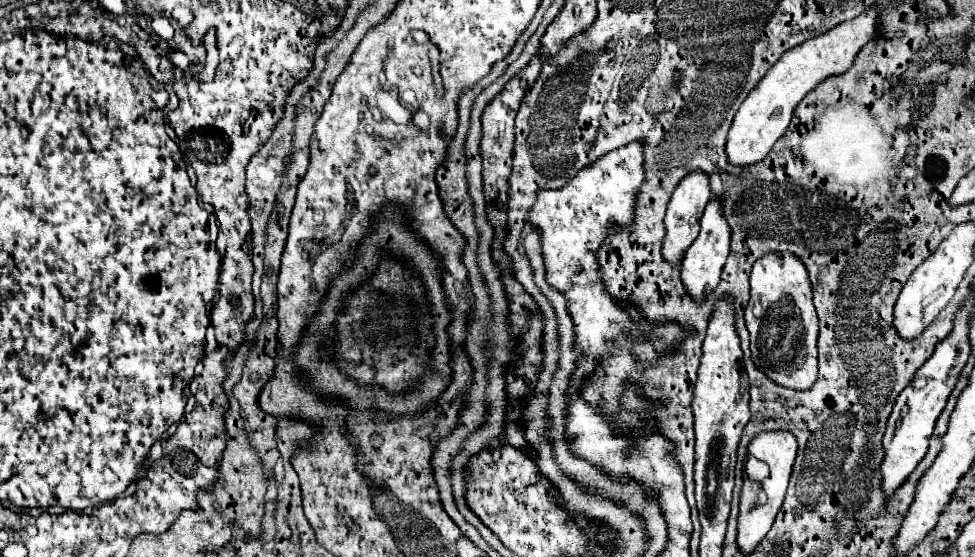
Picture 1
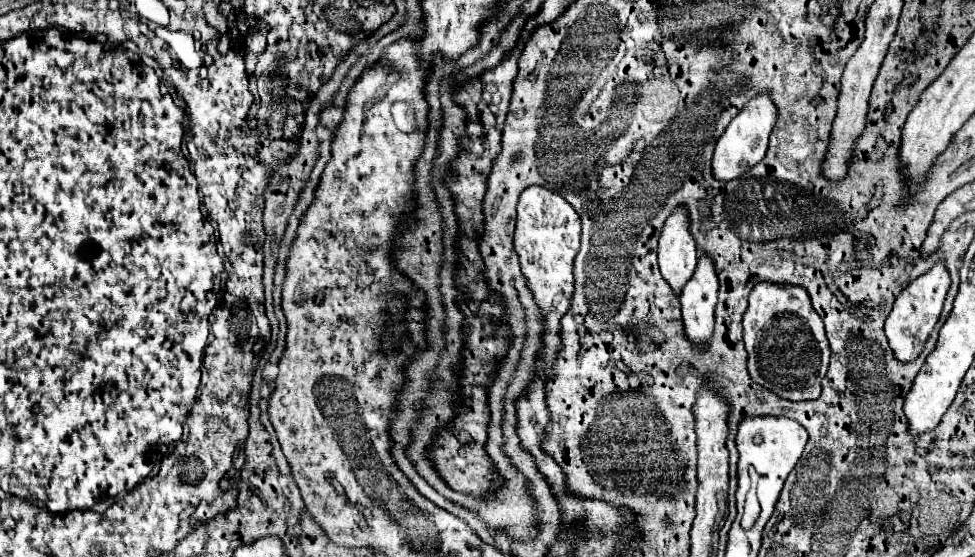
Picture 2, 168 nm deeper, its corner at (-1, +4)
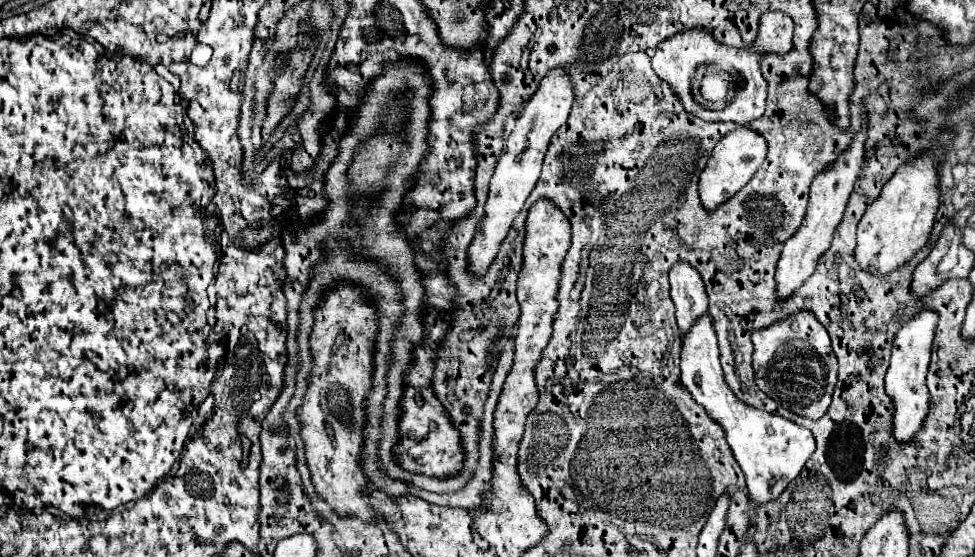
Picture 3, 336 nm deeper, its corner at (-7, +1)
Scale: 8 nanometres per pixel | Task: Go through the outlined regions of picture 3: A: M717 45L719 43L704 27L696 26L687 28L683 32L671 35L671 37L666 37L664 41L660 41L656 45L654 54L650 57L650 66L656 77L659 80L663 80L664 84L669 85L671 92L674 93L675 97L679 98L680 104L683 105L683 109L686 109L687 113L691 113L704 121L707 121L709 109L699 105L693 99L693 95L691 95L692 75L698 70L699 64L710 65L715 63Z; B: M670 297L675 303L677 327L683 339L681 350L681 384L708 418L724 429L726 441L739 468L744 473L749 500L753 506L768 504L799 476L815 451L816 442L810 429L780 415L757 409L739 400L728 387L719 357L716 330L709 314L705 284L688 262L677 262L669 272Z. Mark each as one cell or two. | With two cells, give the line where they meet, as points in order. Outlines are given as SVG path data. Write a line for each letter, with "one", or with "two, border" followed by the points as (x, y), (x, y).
A: one
B: two, border (708, 313), (703, 314), (697, 320), (684, 336), (684, 339)

